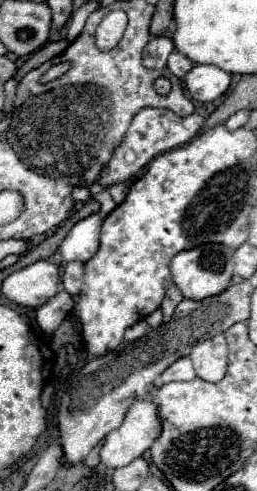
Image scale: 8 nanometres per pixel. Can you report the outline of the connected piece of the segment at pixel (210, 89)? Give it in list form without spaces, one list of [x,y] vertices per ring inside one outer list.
[[[197,64],[185,76],[185,88],[197,102],[213,102],[231,84],[231,74],[209,64]]]

